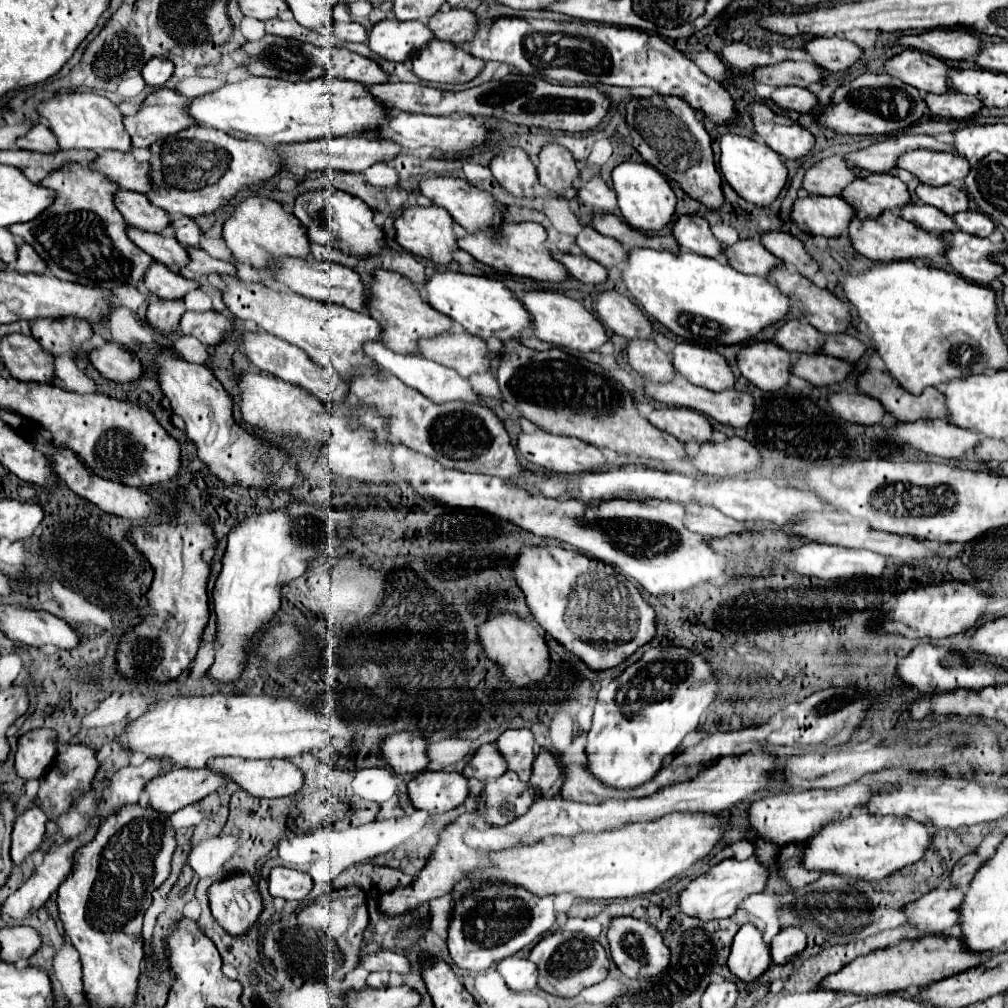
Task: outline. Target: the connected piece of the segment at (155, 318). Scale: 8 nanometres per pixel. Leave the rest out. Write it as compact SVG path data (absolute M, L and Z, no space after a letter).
M156 300L148 306L148 324L160 330L164 336L178 328L182 314L186 312L184 300Z

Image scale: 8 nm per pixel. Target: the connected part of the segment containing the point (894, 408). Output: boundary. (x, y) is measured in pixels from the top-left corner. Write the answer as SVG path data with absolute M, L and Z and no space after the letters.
M866 368L856 386L862 394L876 398L888 414L900 422L912 422L920 418L942 418L944 416L944 394L936 388L926 388L922 394L914 396L902 390L888 374L876 368Z

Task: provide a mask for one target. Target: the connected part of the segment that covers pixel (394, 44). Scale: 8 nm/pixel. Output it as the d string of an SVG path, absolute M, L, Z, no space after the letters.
M382 20L370 30L368 48L390 62L404 62L432 38L430 28L420 20Z

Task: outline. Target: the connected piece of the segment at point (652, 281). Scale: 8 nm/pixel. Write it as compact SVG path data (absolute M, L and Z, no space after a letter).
M632 248L628 252L626 264L622 266L622 280L628 292L636 298L640 308L664 324L676 336L694 342L698 346L718 346L718 344L738 344L752 336L756 336L762 328L778 322L788 312L788 298L766 278L762 276L746 276L736 272L732 266L716 260L704 258L694 252L660 252L652 248Z

